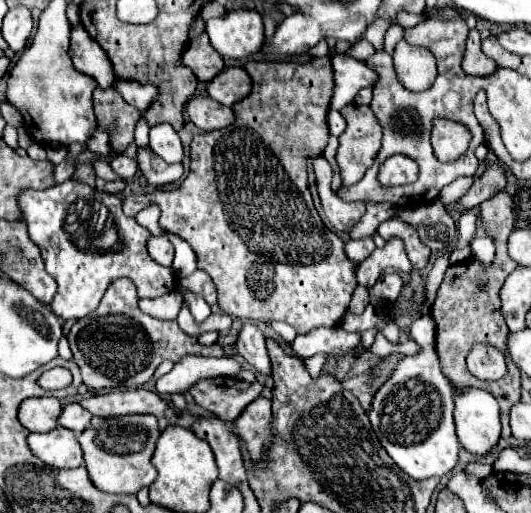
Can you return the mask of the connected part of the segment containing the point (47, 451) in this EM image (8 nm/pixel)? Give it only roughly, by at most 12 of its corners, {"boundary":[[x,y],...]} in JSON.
{"boundary":[[71,429],[29,435],[31,451],[53,469],[83,465]]}

